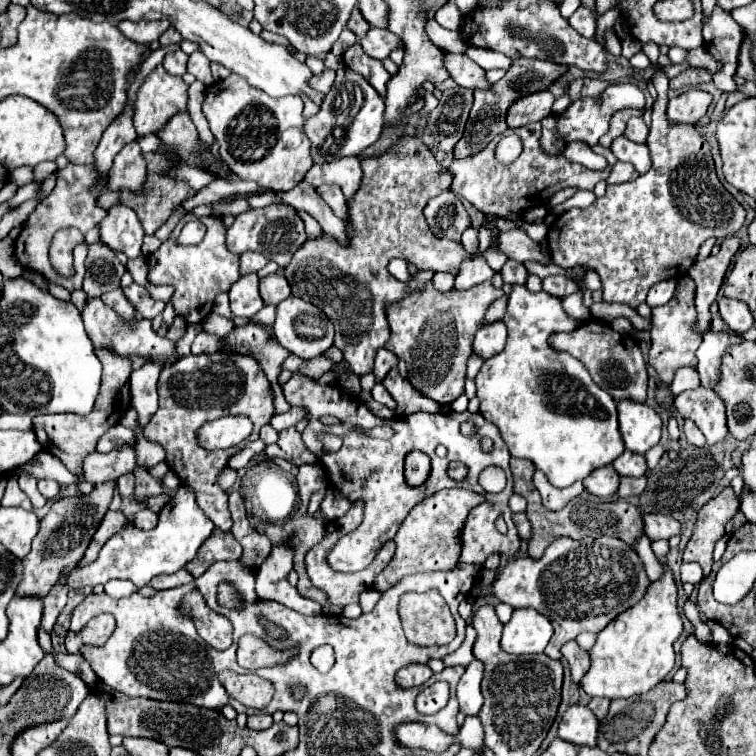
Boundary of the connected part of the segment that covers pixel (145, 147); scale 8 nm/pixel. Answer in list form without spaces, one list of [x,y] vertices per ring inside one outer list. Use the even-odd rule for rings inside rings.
[[[144,134],[144,136],[136,138],[136,142],[138,142],[138,146],[140,146],[142,152],[152,152],[152,150],[160,148],[160,144],[162,144],[156,134]]]

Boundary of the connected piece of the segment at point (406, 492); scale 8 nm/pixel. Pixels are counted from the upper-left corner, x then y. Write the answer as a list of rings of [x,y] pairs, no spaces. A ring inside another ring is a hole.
[[[294,372],[292,378],[284,384],[284,396],[288,400],[290,406],[304,406],[306,408],[306,416],[308,416],[308,426],[304,428],[302,432],[302,438],[308,446],[310,452],[314,452],[318,456],[318,462],[326,468],[326,474],[328,474],[328,480],[330,484],[340,490],[340,494],[350,500],[350,502],[364,502],[364,520],[362,524],[354,530],[354,532],[376,532],[380,538],[378,542],[374,542],[372,550],[370,552],[370,546],[354,546],[354,544],[360,544],[360,542],[354,542],[354,540],[360,540],[362,534],[346,534],[342,536],[326,554],[326,562],[328,566],[334,570],[334,572],[356,572],[360,570],[358,566],[366,566],[370,564],[372,556],[388,542],[394,538],[394,534],[398,532],[398,526],[402,524],[402,520],[406,518],[406,514],[424,498],[432,496],[434,492],[438,490],[444,490],[444,488],[461,487],[465,489],[474,490],[474,492],[480,492],[482,494],[482,486],[478,484],[478,476],[480,472],[494,464],[494,466],[500,466],[504,468],[510,460],[510,452],[506,450],[506,444],[502,442],[502,436],[498,432],[498,428],[492,424],[492,422],[486,422],[482,418],[482,414],[472,414],[472,412],[452,412],[452,410],[446,410],[446,412],[440,412],[440,414],[430,414],[430,412],[416,412],[416,414],[408,414],[408,416],[400,416],[400,418],[392,418],[392,420],[386,420],[386,418],[380,418],[376,414],[372,414],[368,410],[366,404],[362,404],[362,400],[358,401],[358,396],[338,388],[336,384],[318,384],[312,376],[306,376],[302,372]],[[322,416],[334,416],[338,418],[336,424],[324,424],[320,418]],[[462,422],[474,422],[476,424],[476,434],[474,436],[464,436],[458,428],[458,424]],[[382,424],[390,424],[396,434],[392,440],[376,440],[376,438],[370,438],[366,434],[362,434],[362,430],[370,430],[374,426],[382,426]],[[320,432],[332,432],[332,434],[338,434],[342,438],[342,448],[338,452],[328,452],[328,454],[322,454],[320,452],[320,440],[318,440],[318,434]],[[482,436],[490,436],[494,440],[494,450],[490,454],[482,452],[480,448],[480,438]],[[438,444],[444,444],[448,448],[448,456],[446,458],[438,458],[434,448]],[[412,450],[420,450],[424,454],[430,456],[432,460],[432,472],[430,472],[430,478],[426,480],[426,484],[418,486],[418,488],[412,488],[406,484],[404,480],[404,458],[408,452]],[[450,460],[460,460],[460,462],[466,462],[470,474],[468,478],[460,483],[456,483],[448,478],[446,474],[446,466]]]

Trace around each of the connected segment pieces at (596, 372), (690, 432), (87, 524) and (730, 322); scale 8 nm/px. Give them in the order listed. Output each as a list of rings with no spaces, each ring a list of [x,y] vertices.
[[[590,320],[590,322],[582,322],[576,330],[568,332],[568,334],[564,334],[564,332],[552,334],[548,338],[548,342],[552,348],[556,348],[560,352],[568,352],[576,360],[580,360],[588,368],[592,380],[602,390],[606,390],[616,402],[620,402],[620,400],[644,402],[646,400],[646,384],[648,384],[646,364],[644,364],[638,344],[634,342],[632,336],[622,336],[622,334],[614,332],[602,320]]]
[[[684,422],[684,436],[694,444],[694,446],[704,446],[706,444],[706,438],[704,434],[690,422]]]
[[[102,482],[96,484],[94,490],[88,496],[74,496],[74,498],[60,498],[52,504],[46,518],[40,522],[38,536],[32,542],[32,550],[24,558],[24,578],[18,586],[18,596],[36,596],[44,598],[50,586],[54,584],[54,578],[58,578],[58,570],[62,566],[72,566],[82,558],[86,546],[90,544],[90,538],[94,536],[94,530],[98,530],[98,522],[102,522],[104,514],[108,512],[108,506],[114,496],[116,482]]]
[[[720,298],[718,300],[718,306],[720,306],[720,316],[724,320],[724,324],[730,328],[730,330],[750,330],[752,324],[754,324],[754,318],[752,314],[746,310],[746,304],[744,302],[738,302],[738,300],[728,300],[728,298]]]

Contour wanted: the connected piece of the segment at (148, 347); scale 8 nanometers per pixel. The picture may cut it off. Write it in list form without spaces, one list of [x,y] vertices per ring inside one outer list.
[[[88,298],[84,308],[82,308],[82,320],[86,326],[86,332],[92,340],[92,344],[96,348],[110,348],[120,356],[126,356],[134,362],[134,368],[142,366],[142,362],[146,362],[146,358],[162,358],[162,364],[174,362],[176,360],[176,350],[174,350],[174,342],[158,336],[152,328],[152,320],[138,320],[134,326],[124,324],[118,314],[114,314],[114,310],[110,310],[100,298]]]

